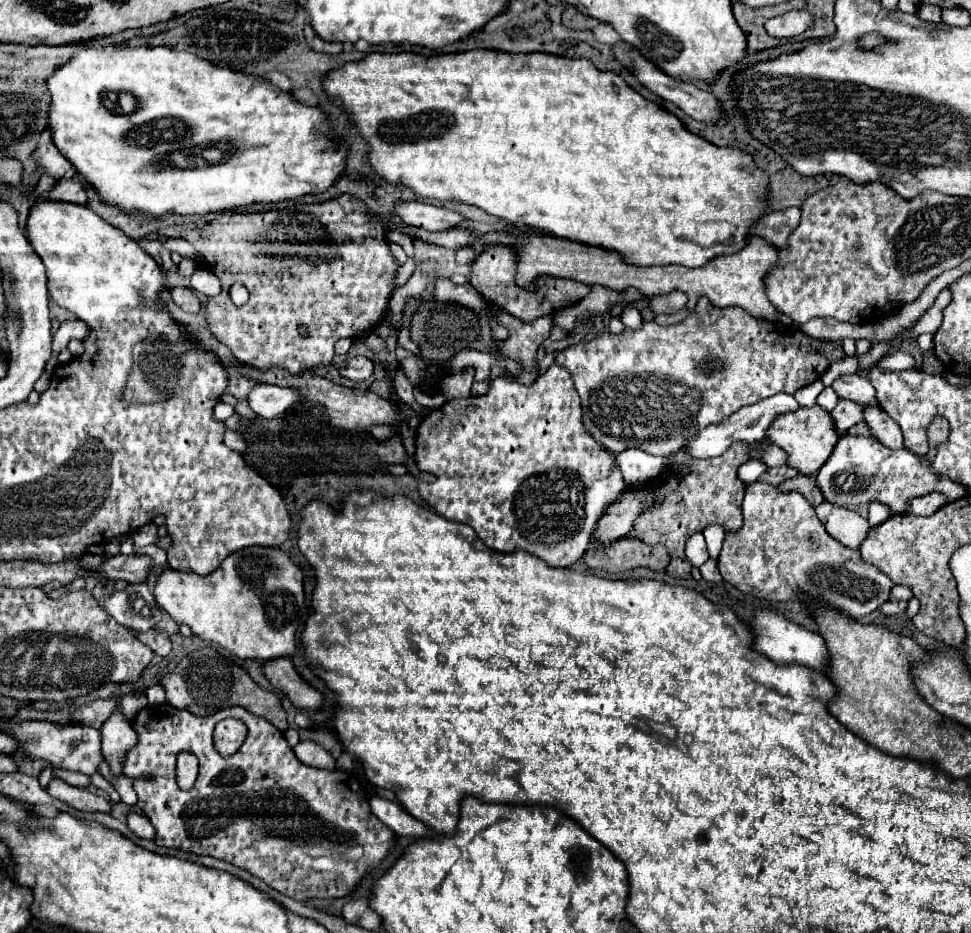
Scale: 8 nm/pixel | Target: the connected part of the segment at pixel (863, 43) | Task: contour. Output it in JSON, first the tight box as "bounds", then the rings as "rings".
{"bounds":[858,34,884,50],"rings":[[[868,34],[868,36],[862,36],[862,38],[858,40],[858,44],[860,44],[860,48],[864,48],[864,50],[872,50],[872,48],[878,48],[880,44],[884,44],[884,36]]]}

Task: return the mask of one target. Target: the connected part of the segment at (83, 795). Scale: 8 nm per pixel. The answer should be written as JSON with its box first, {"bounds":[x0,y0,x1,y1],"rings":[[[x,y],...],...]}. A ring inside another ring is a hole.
{"bounds":[48,780,110,814],"rings":[[[52,780],[50,782],[50,788],[48,788],[48,794],[78,808],[78,810],[84,810],[84,812],[104,812],[104,814],[110,814],[110,802],[100,796],[100,794],[94,794],[86,788],[76,788],[76,786],[70,786],[62,780]]]}

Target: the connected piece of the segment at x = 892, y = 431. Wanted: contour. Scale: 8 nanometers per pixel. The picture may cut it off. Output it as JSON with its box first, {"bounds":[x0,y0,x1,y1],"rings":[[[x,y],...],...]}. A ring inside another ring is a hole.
{"bounds":[864,408,904,450],"rings":[[[866,408],[864,410],[864,422],[870,426],[870,432],[874,434],[874,438],[880,440],[882,444],[886,444],[888,448],[892,448],[892,450],[904,448],[900,428],[880,408]]]}

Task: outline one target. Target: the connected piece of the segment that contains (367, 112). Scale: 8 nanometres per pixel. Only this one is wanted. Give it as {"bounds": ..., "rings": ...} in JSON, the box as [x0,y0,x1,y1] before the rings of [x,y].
{"bounds":[324,50,768,268],"rings":[[[470,50],[470,52],[458,52],[458,54],[438,54],[438,56],[420,56],[420,54],[414,54],[414,52],[402,52],[402,54],[380,54],[380,52],[372,52],[368,54],[364,60],[360,62],[348,62],[344,66],[340,66],[338,70],[332,70],[326,78],[324,78],[324,90],[330,94],[330,96],[340,96],[342,102],[344,102],[344,108],[350,112],[354,124],[358,126],[360,134],[368,140],[368,144],[372,146],[372,152],[368,156],[368,164],[372,168],[376,168],[376,172],[380,176],[384,176],[386,182],[390,184],[404,184],[408,188],[414,190],[414,194],[418,196],[424,196],[424,198],[436,198],[440,202],[446,202],[446,200],[456,200],[456,202],[464,202],[464,204],[472,204],[472,206],[478,206],[482,210],[486,210],[488,214],[492,216],[498,216],[510,224],[516,224],[516,226],[532,226],[536,230],[544,230],[556,238],[564,238],[564,240],[572,240],[572,242],[578,242],[578,244],[586,244],[586,246],[598,246],[598,248],[604,248],[604,250],[612,250],[612,252],[618,252],[620,258],[628,264],[636,264],[636,266],[660,266],[660,264],[682,264],[682,266],[690,266],[690,268],[696,268],[696,266],[704,266],[704,262],[720,256],[720,254],[732,254],[736,250],[740,250],[740,246],[748,244],[748,236],[750,236],[750,228],[766,214],[766,208],[768,208],[768,174],[762,172],[750,154],[738,150],[738,148],[720,148],[720,146],[714,146],[710,142],[706,142],[704,138],[692,134],[690,130],[686,130],[686,126],[670,112],[666,112],[664,108],[660,108],[658,104],[642,98],[638,92],[634,92],[618,74],[614,72],[600,72],[590,60],[586,58],[564,58],[564,56],[554,56],[554,54],[542,54],[542,52],[532,52],[532,54],[506,54],[506,52],[496,52],[496,50]]]}

